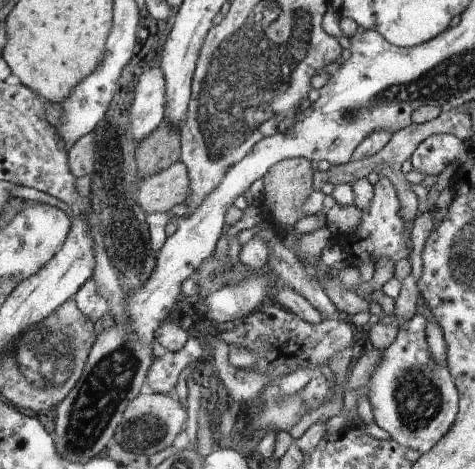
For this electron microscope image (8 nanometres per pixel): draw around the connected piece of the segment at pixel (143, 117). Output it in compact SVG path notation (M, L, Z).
M161 66L144 70L138 78L130 114L130 134L134 141L142 142L166 118L166 78Z

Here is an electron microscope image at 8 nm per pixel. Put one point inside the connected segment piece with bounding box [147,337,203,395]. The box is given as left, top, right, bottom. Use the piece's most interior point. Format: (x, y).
(162, 378)

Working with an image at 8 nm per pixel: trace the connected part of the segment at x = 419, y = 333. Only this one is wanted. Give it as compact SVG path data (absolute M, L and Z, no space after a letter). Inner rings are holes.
M421 313L413 315L398 329L393 342L380 351L379 361L368 382L368 402L372 410L372 421L389 434L405 449L427 452L444 436L452 426L459 412L459 391L448 367L438 363L427 349L427 335L424 333L427 321Z

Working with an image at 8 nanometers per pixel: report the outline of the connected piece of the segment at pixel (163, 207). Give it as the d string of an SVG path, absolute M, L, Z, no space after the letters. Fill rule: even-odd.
M181 160L170 162L160 173L142 179L138 190L138 202L147 215L166 213L184 203L191 193L188 166Z

